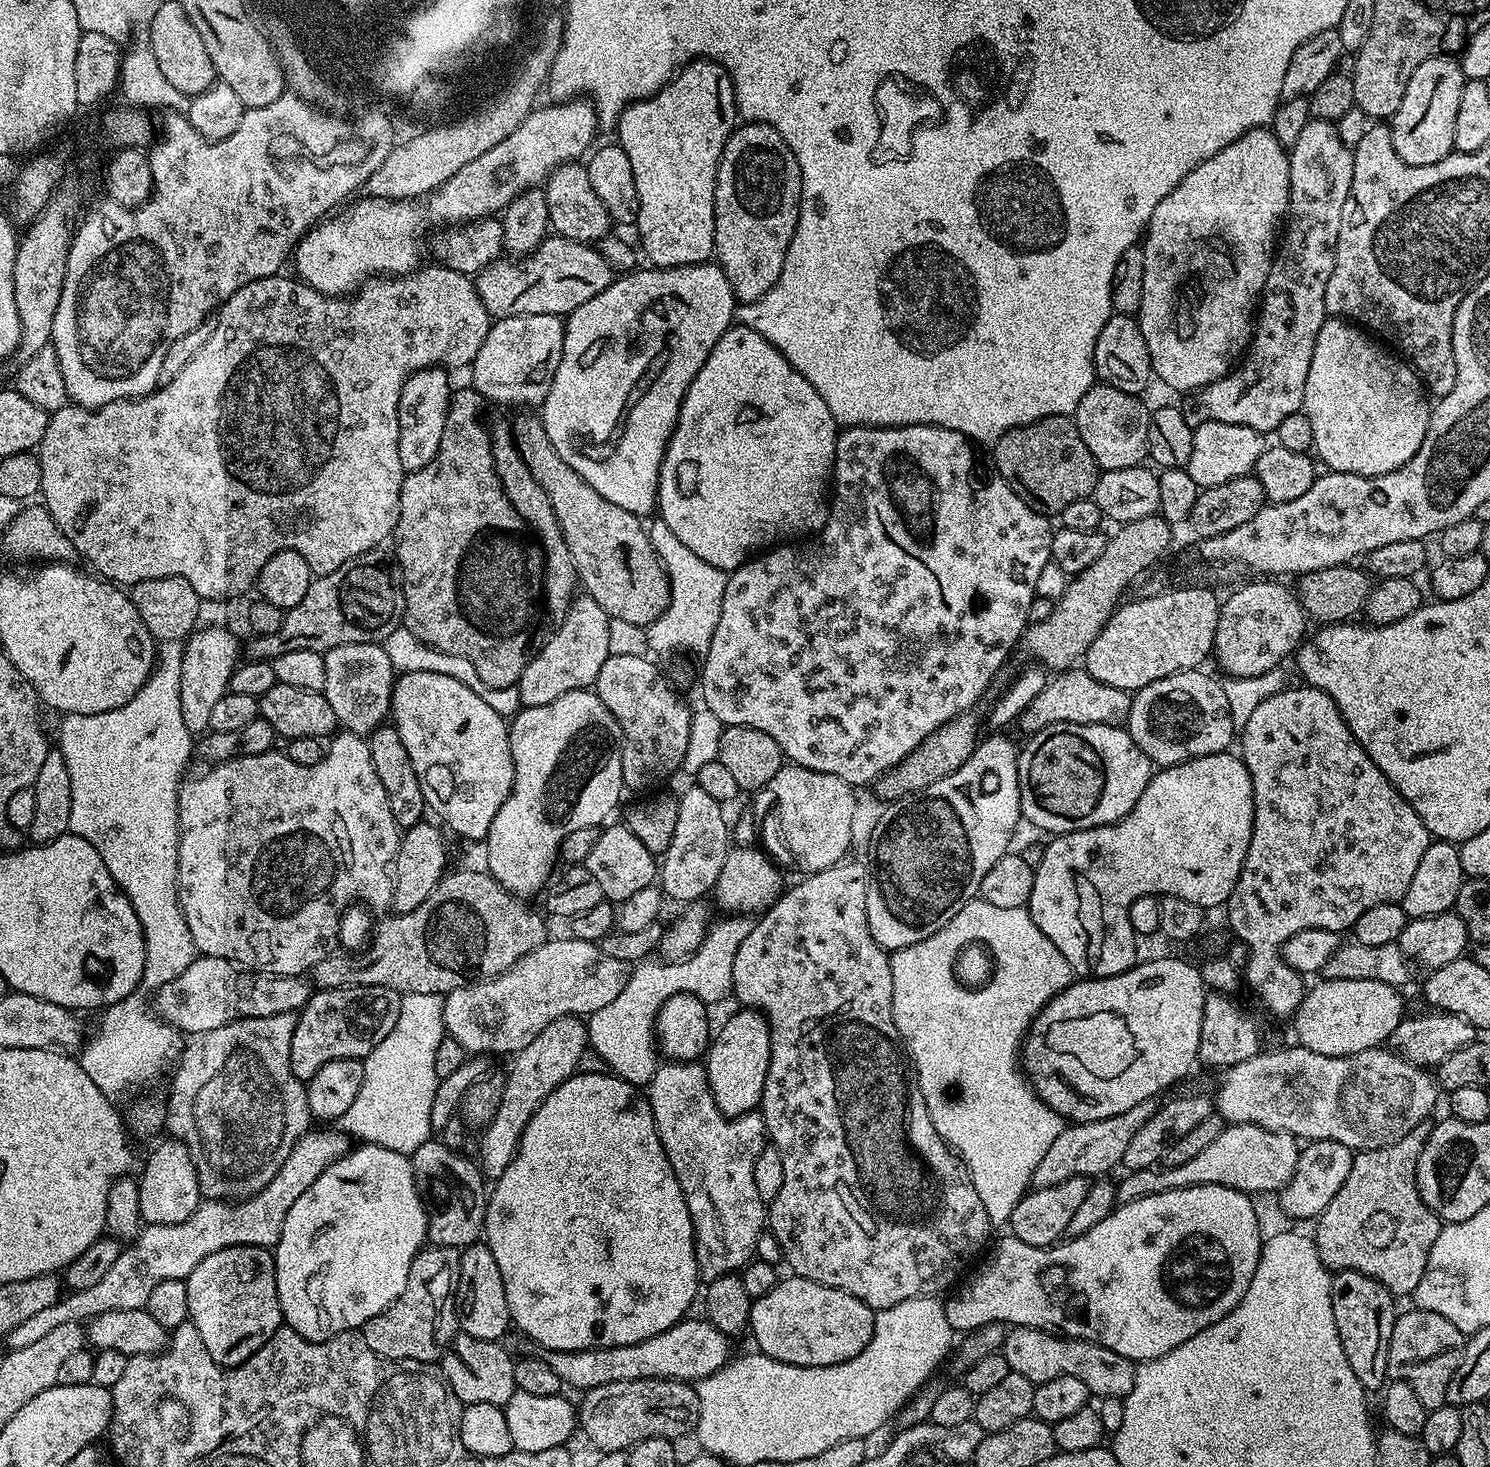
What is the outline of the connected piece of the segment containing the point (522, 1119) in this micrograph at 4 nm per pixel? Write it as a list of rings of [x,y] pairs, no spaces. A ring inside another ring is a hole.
[[[563,1016],[550,1022],[546,1030],[542,1030],[542,1034],[538,1034],[534,1042],[530,1042],[530,1046],[515,1053],[513,1060],[516,1061],[513,1062],[512,1069],[507,1069],[504,1078],[502,1103],[498,1106],[498,1114],[494,1114],[488,1127],[479,1133],[478,1163],[489,1181],[495,1182],[506,1170],[506,1166],[512,1164],[530,1118],[559,1084],[577,1075],[581,1067],[580,1059],[589,1048],[587,1023],[579,1016]]]

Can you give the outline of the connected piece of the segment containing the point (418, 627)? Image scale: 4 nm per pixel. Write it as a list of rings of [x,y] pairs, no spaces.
[[[471,386],[457,387],[452,393],[452,399],[448,405],[448,417],[446,426],[442,430],[442,442],[438,446],[438,454],[425,468],[419,468],[407,473],[402,482],[400,491],[400,513],[396,519],[394,541],[394,555],[400,566],[402,582],[404,583],[404,619],[403,627],[411,632],[419,643],[429,644],[448,656],[466,658],[478,670],[482,682],[489,686],[501,688],[511,684],[519,685],[522,678],[522,670],[531,662],[541,644],[564,620],[565,614],[572,607],[572,601],[578,592],[578,577],[576,567],[572,561],[570,550],[564,541],[564,535],[560,529],[558,518],[552,509],[550,498],[544,492],[544,488],[538,484],[532,471],[526,466],[526,462],[520,457],[520,451],[516,448],[513,429],[499,416],[497,409]]]

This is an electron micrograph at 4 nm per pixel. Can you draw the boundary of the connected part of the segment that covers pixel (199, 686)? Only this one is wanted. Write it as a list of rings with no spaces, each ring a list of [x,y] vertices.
[[[197,627],[196,631],[183,641],[182,654],[182,722],[186,722],[186,730],[193,734],[204,734],[210,729],[210,709],[229,692],[228,683],[232,672],[241,659],[242,644],[236,641],[236,636],[228,628]]]

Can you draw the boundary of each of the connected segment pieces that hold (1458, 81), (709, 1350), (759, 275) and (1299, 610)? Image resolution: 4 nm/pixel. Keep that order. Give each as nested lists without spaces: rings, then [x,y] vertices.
[[[1448,54],[1431,56],[1410,74],[1402,106],[1390,117],[1394,150],[1402,162],[1410,166],[1430,166],[1454,151],[1454,122],[1464,81],[1459,59]]]
[[[685,1318],[670,1330],[649,1340],[621,1348],[593,1348],[587,1352],[548,1352],[546,1359],[568,1387],[587,1390],[610,1382],[635,1380],[683,1380],[695,1382],[724,1367],[733,1355],[730,1338],[713,1326],[711,1320]]]
[[[744,122],[733,128],[724,147],[716,175],[716,251],[715,259],[726,274],[737,301],[753,304],[778,282],[790,242],[800,217],[800,167],[782,134],[774,126]]]
[[[1256,578],[1253,584],[1244,584],[1237,592],[1223,597],[1220,613],[1218,614],[1218,630],[1212,643],[1214,660],[1220,663],[1220,668],[1229,677],[1257,676],[1279,669],[1284,659],[1291,657],[1297,651],[1298,645],[1305,639],[1304,606],[1295,591],[1287,588],[1287,583],[1276,578]]]

